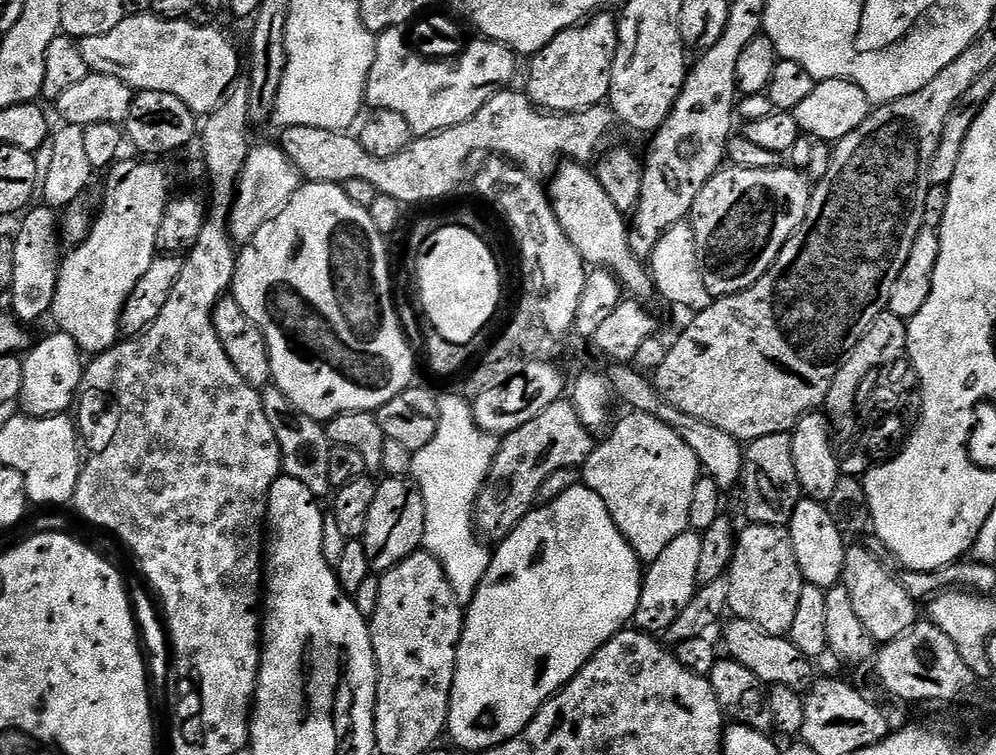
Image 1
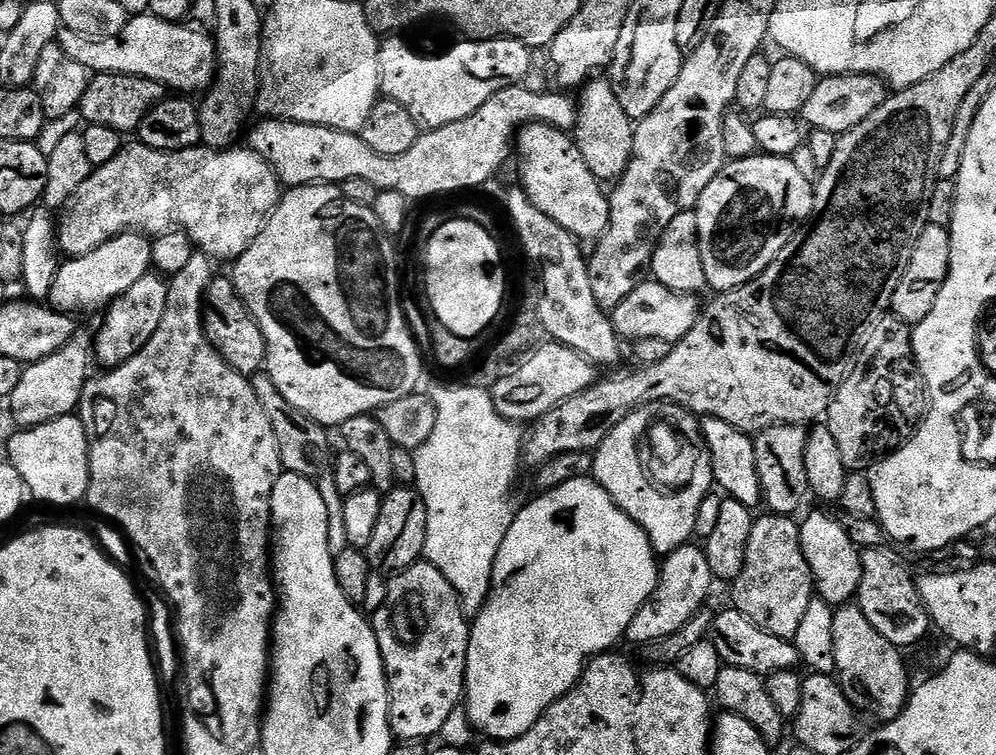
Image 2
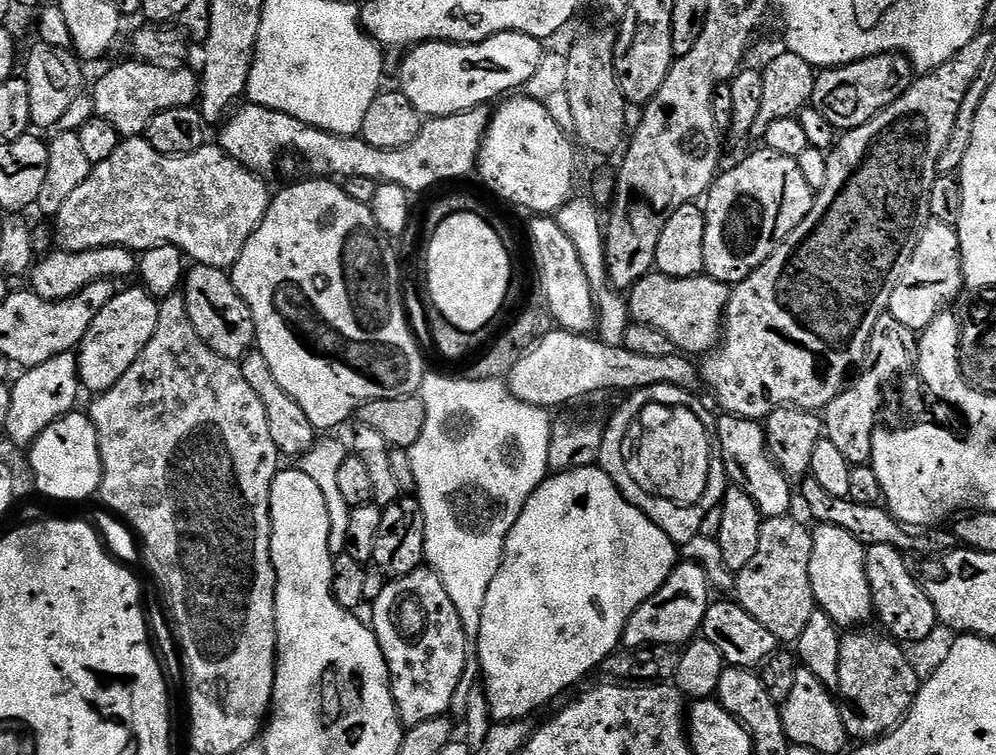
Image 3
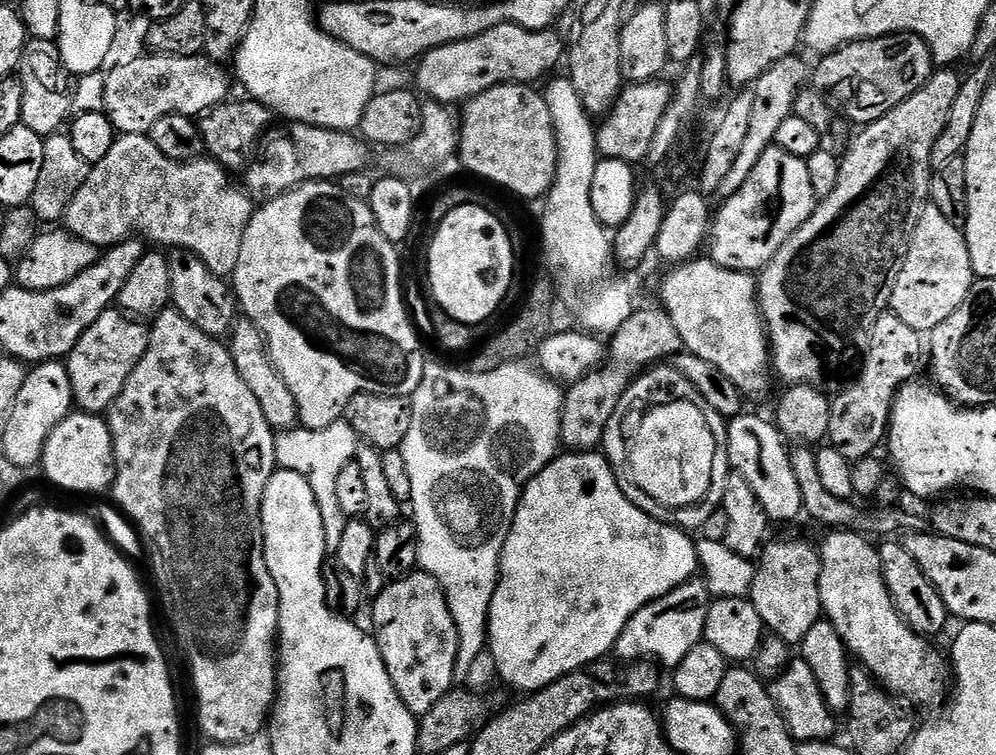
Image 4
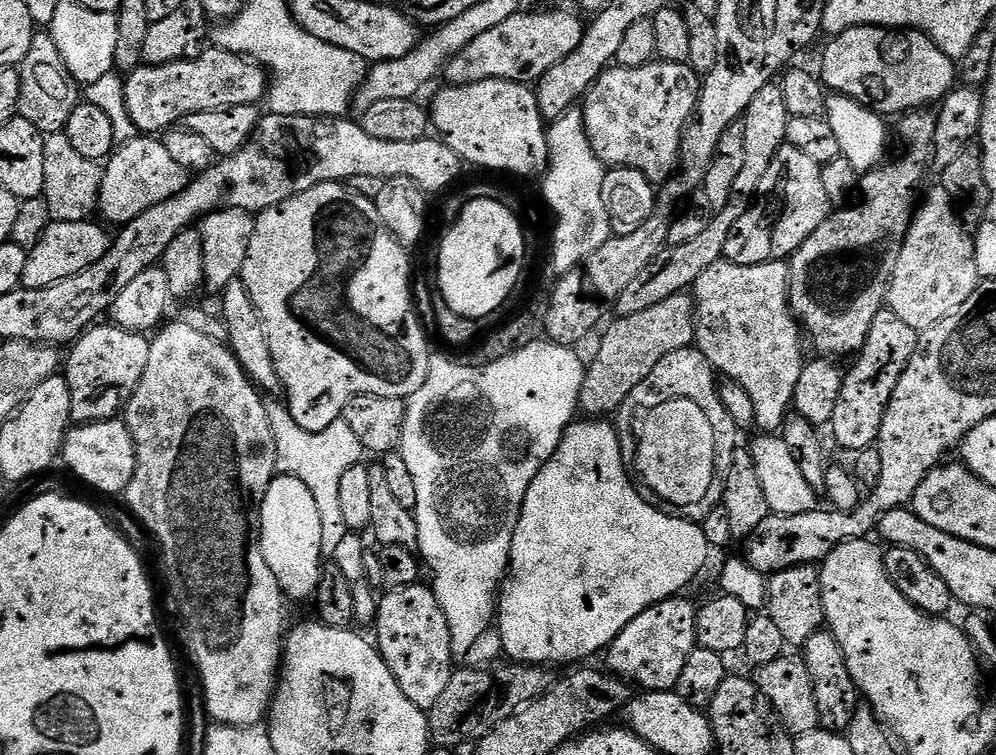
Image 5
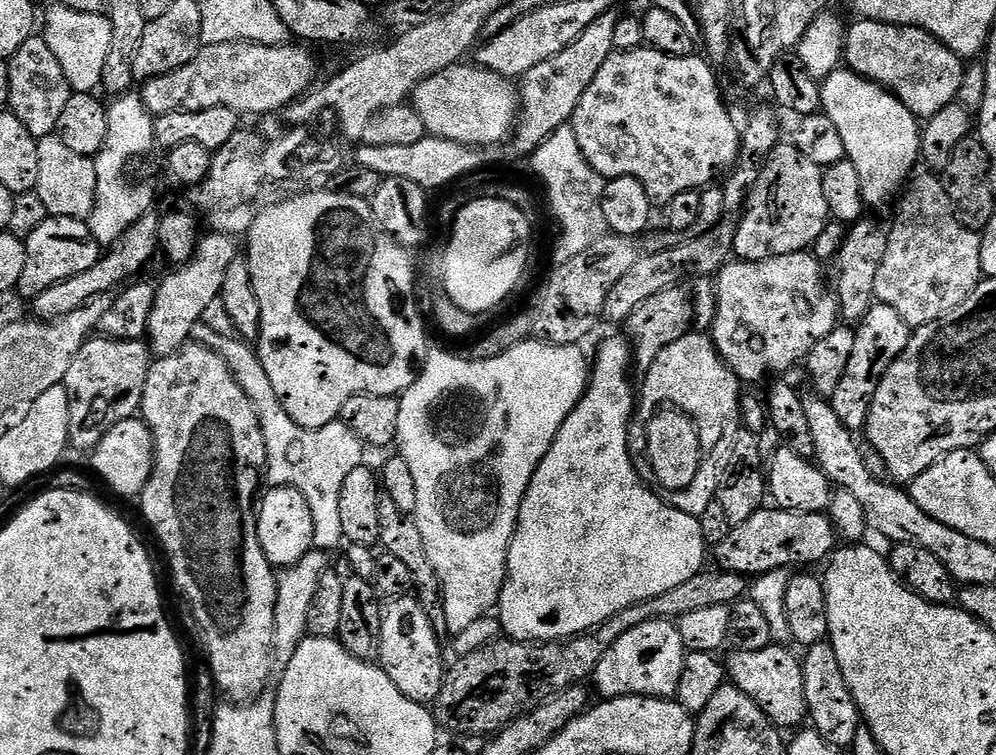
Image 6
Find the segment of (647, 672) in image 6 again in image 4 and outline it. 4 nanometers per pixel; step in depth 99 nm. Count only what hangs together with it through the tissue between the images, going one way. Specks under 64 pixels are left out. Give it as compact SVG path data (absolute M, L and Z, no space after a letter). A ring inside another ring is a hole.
M700 578L688 580L682 586L670 590L670 594L657 600L651 600L642 610L638 610L632 615L630 622L626 622L616 643L615 655L620 655L619 659L624 662L650 660L668 670L676 668L678 662L682 662L682 658L686 658L686 654L690 654L690 650L694 650L694 646L703 641L709 603L708 585Z

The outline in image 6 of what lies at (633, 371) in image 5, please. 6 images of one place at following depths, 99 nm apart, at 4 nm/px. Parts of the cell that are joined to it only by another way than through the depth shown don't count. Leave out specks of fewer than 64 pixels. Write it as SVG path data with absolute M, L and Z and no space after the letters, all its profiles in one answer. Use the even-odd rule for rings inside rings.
M707 275L685 278L647 298L634 311L627 313L627 335L634 341L634 364L640 370L647 370L670 342L678 342L686 334L697 331L707 333L716 317L716 286Z

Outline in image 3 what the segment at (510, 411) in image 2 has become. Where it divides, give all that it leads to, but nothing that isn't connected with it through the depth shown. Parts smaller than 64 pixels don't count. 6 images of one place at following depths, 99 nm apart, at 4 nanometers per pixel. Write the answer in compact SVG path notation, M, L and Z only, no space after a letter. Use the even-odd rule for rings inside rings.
M553 330L545 334L508 373L508 388L522 402L553 410L559 404L592 396L595 392L624 392L631 394L639 388L659 384L678 386L683 392L699 393L702 388L702 372L697 361L684 354L647 356L632 352L626 347L603 344L599 338L578 332Z

